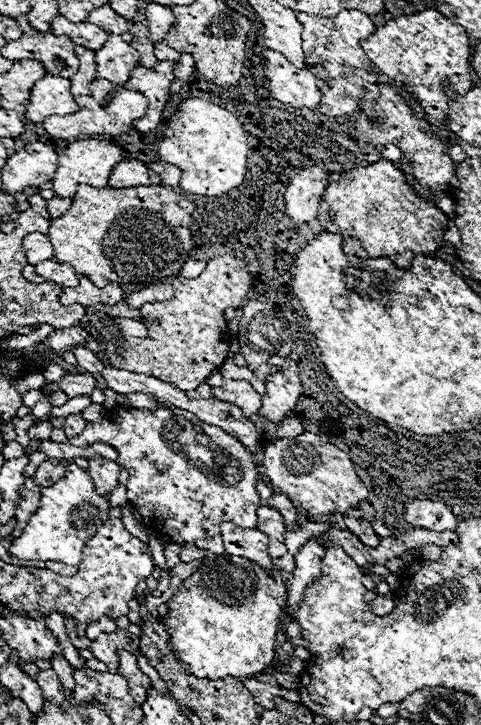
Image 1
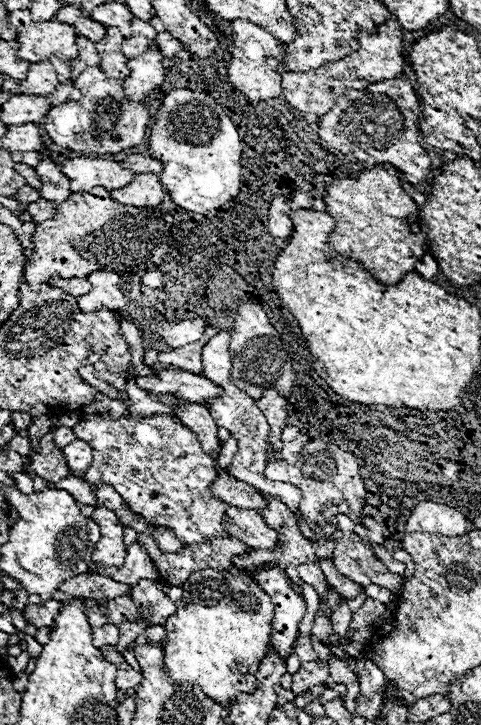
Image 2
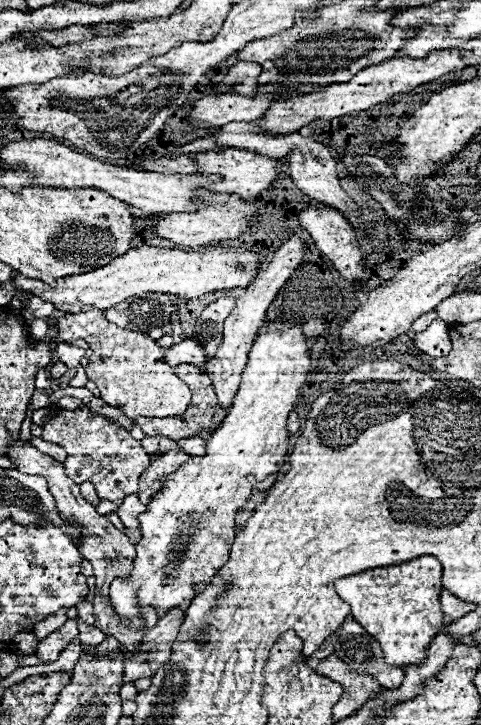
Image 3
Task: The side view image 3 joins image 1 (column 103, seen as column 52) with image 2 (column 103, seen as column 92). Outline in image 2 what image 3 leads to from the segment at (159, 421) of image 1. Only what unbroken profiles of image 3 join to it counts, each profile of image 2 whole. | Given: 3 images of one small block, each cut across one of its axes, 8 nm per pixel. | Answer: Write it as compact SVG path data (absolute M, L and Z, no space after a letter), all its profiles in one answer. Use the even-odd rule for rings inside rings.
M86 414L76 424L74 434L80 440L88 442L90 446L92 442L96 444L92 446L92 466L86 472L86 482L92 488L100 484L112 486L122 496L122 500L128 504L132 512L140 514L152 526L170 528L178 536L178 540L186 546L204 542L204 538L212 538L216 534L226 534L222 528L222 516L228 506L218 502L208 492L208 486L220 474L214 468L216 460L202 450L196 434L192 434L180 420L168 418L166 414L152 416L152 418L140 418L136 414L130 414L128 418L120 418L120 420L112 420L108 414ZM148 438L158 438L158 446L144 446L144 444L150 444Z

